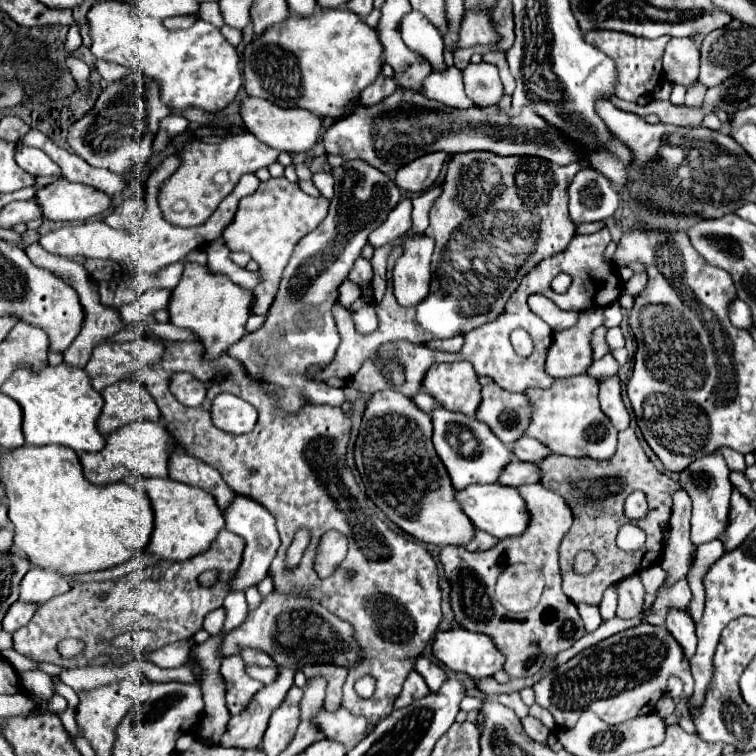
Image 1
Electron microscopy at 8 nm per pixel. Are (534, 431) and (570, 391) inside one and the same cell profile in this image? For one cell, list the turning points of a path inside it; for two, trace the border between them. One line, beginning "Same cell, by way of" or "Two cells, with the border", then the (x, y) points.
Same cell, by way of (548, 420), (562, 409)

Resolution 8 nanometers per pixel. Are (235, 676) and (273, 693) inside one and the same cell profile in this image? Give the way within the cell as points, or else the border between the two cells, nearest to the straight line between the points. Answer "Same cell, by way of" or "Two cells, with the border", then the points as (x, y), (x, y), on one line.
Two cells, with the border (231, 716), (241, 714), (253, 700), (253, 697), (261, 689), (264, 689), (265, 685)

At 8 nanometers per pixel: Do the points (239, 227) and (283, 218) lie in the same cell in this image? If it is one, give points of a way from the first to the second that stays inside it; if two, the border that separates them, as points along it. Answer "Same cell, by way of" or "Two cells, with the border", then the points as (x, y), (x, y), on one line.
Same cell, by way of (261, 215)

